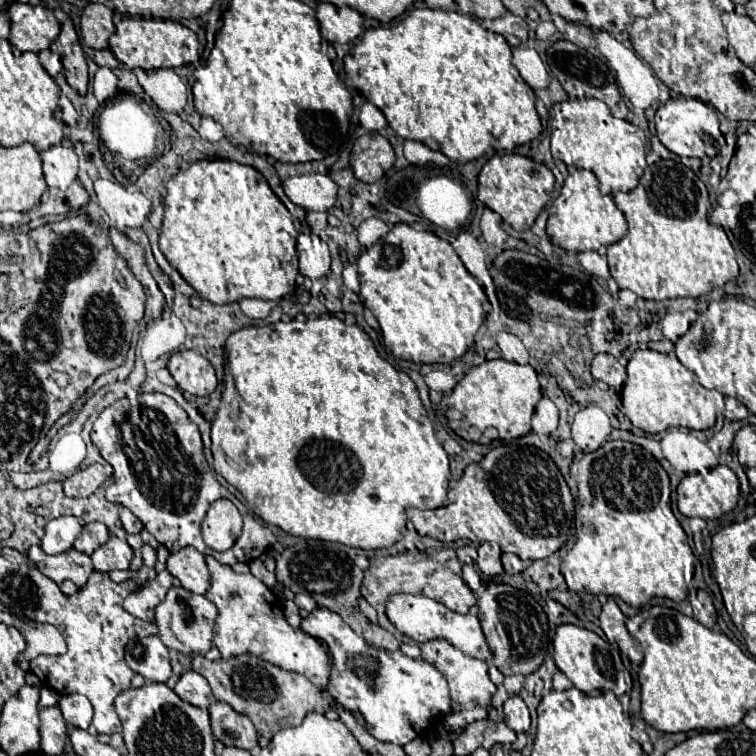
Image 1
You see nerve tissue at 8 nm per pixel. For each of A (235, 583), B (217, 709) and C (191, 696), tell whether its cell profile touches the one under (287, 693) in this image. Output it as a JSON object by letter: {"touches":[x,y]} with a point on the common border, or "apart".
{"A":{"touches":[279,667]},"B":{"touches":[241,713]},"C":{"touches":[206,682]}}

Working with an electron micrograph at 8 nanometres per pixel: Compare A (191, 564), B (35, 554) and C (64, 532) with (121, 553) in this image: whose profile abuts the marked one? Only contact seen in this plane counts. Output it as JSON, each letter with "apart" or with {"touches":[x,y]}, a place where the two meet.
{"A":"apart","B":{"touches":[91,562]},"C":"apart"}

